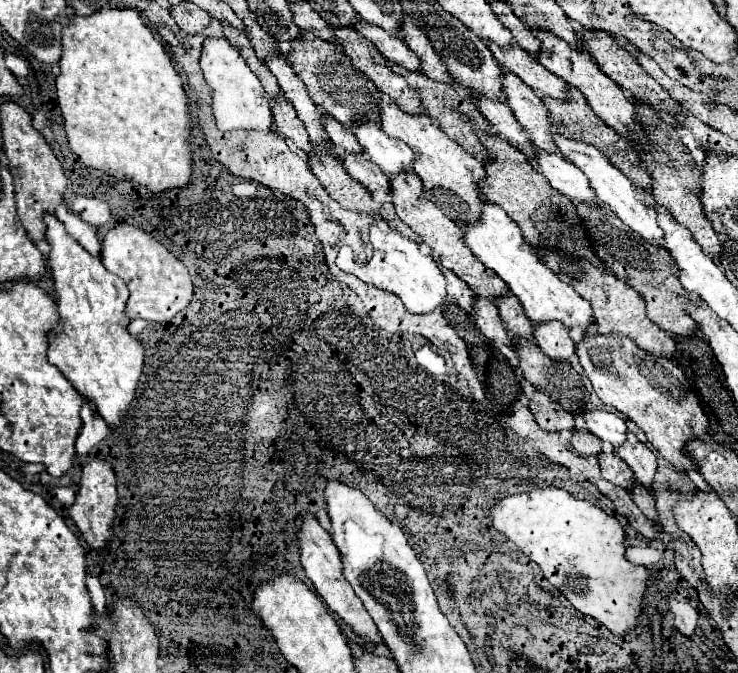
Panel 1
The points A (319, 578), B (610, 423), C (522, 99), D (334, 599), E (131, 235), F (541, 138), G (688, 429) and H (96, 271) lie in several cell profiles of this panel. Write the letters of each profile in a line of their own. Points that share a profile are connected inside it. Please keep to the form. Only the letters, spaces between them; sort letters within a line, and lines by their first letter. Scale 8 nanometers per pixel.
A D
B
C F
E
G
H

